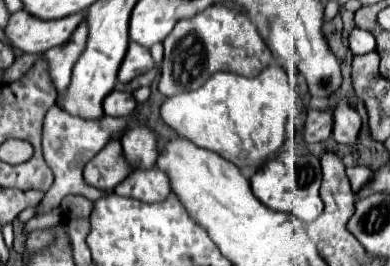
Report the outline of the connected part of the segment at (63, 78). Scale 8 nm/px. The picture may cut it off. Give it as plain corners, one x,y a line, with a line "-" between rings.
87,18
81,20
81,24
77,26
77,30
73,32
73,36
69,38
69,42
55,46
51,50
47,50
45,58
49,60
49,68
51,68
51,78
55,82
57,92
63,92
71,80
71,70
73,64
77,62
77,58
83,54
85,44
87,44

